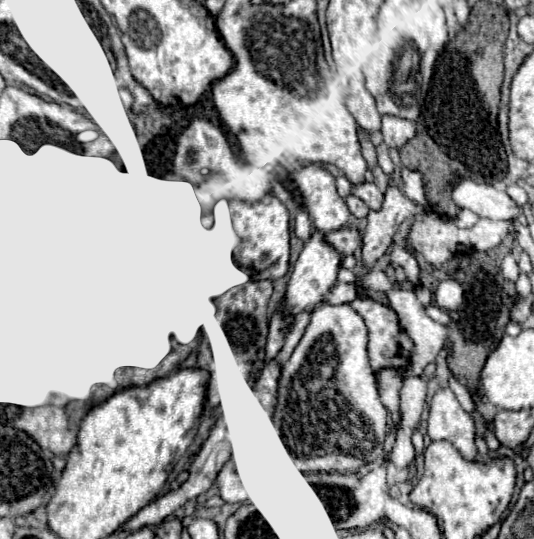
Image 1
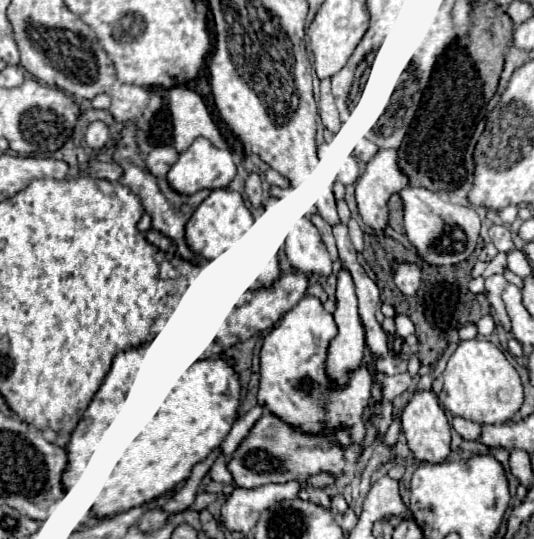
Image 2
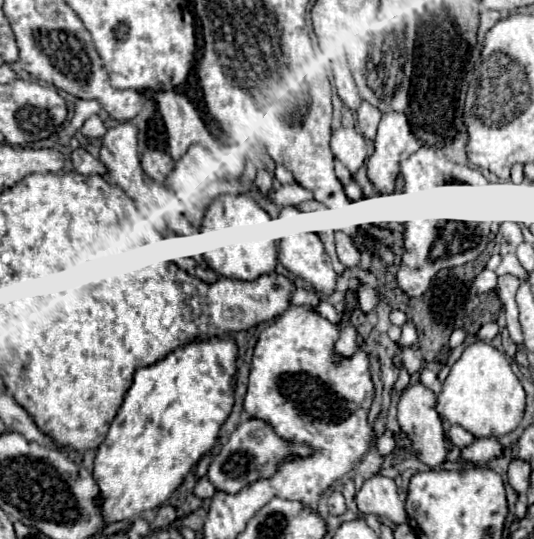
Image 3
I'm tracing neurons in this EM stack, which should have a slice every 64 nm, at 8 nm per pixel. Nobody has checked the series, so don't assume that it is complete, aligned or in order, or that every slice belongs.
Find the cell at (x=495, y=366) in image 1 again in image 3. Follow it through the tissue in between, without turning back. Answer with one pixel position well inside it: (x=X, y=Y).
(x=480, y=391)

